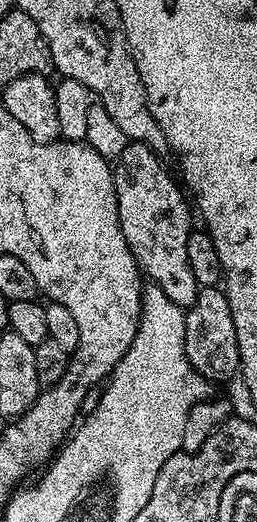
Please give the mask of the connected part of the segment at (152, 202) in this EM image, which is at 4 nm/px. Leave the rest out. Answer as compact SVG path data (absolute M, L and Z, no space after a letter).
M130 142L126 145L112 166L114 186L118 189L118 219L124 240L138 261L139 270L168 295L168 300L177 306L189 308L200 289L196 276L192 276L186 247L192 229L192 206L183 187L176 178L174 183L173 176L166 171L162 161L144 144Z

